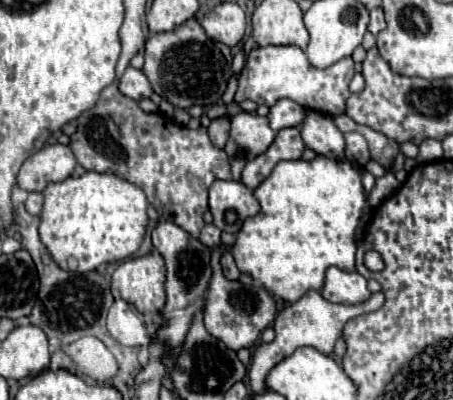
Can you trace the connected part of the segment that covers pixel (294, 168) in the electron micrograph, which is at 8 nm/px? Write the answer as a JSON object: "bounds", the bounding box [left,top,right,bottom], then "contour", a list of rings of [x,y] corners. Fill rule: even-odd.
{"bounds":[233,154,371,302],"contour":[[[321,154],[313,160],[279,162],[271,176],[267,176],[253,194],[261,204],[261,212],[243,222],[233,246],[233,258],[241,272],[251,274],[275,298],[283,298],[287,302],[297,302],[297,298],[309,290],[321,290],[325,272],[331,266],[355,272],[355,234],[361,218],[371,210],[361,184],[359,166],[349,160],[331,160]]]}

